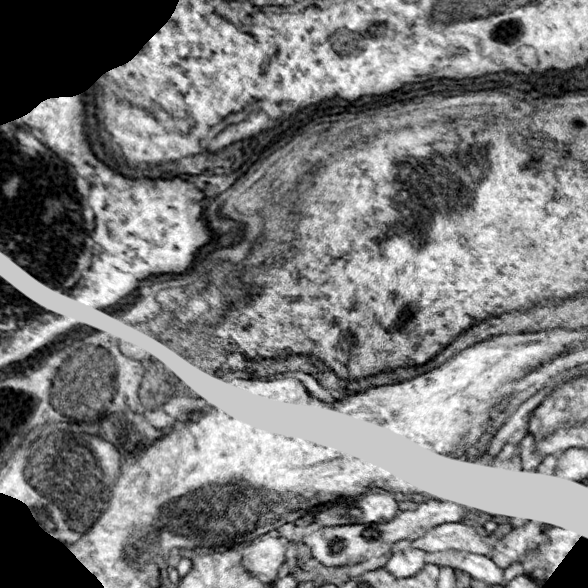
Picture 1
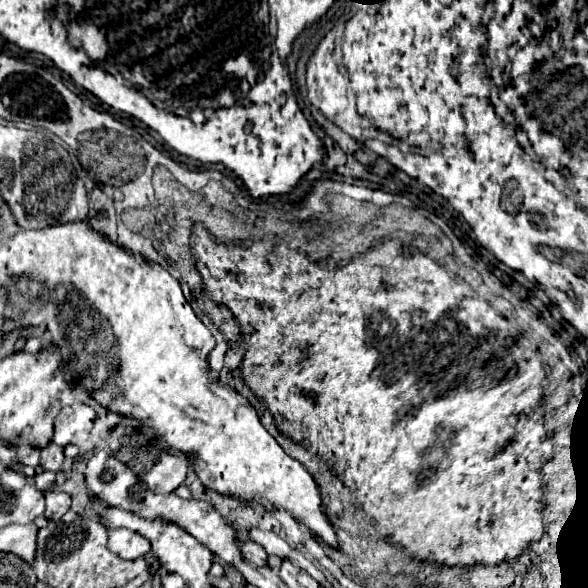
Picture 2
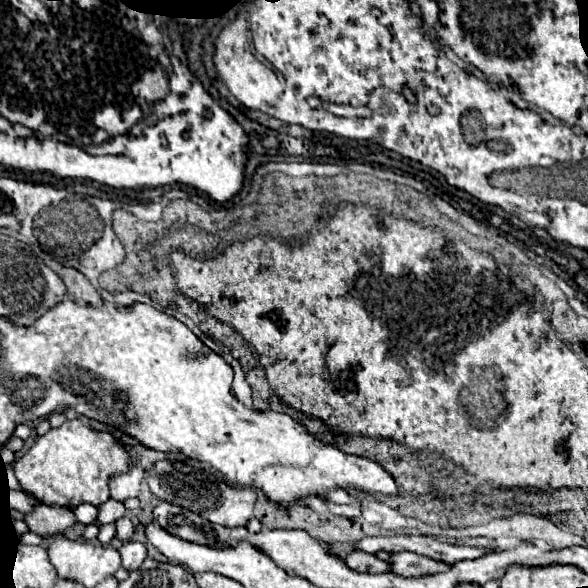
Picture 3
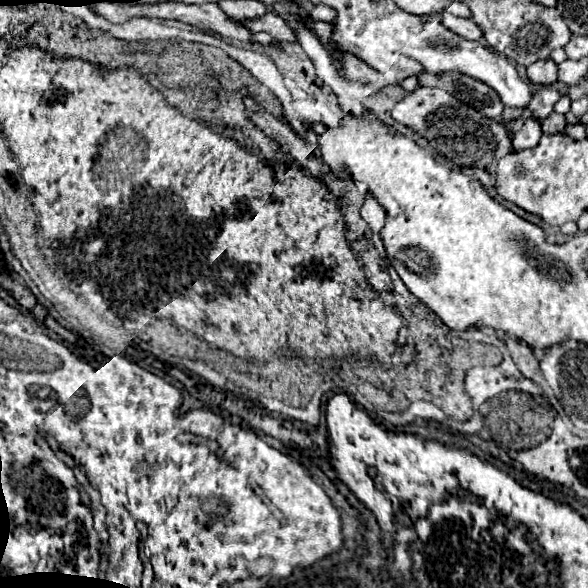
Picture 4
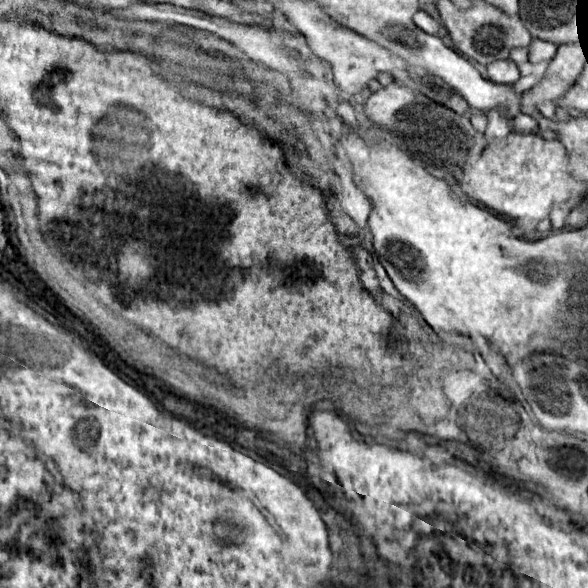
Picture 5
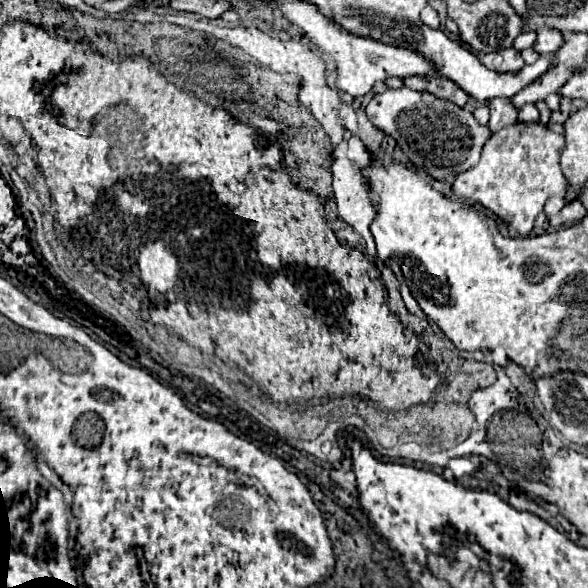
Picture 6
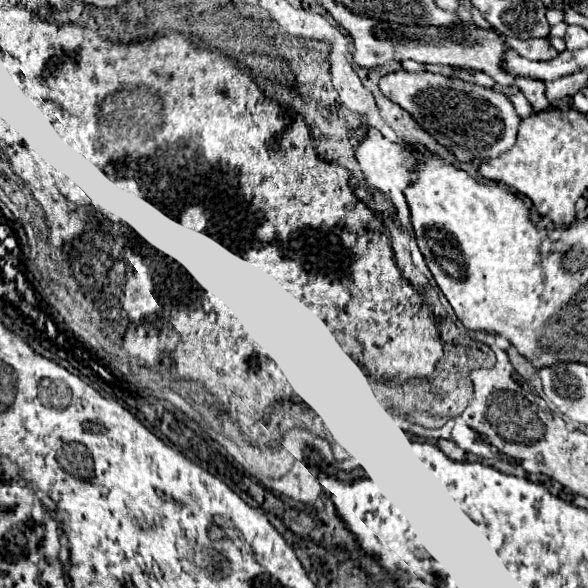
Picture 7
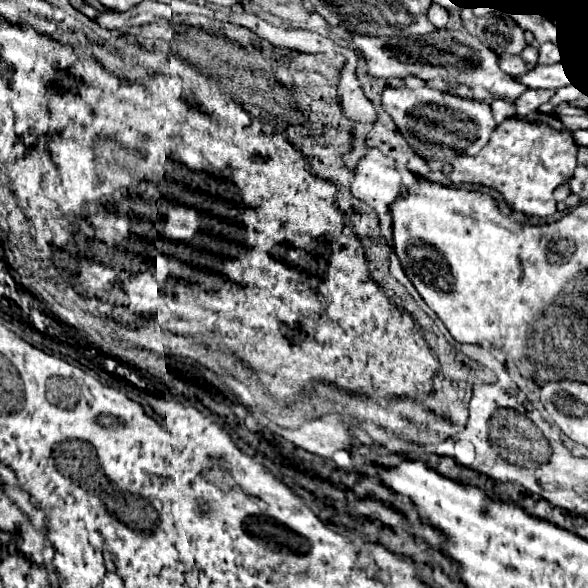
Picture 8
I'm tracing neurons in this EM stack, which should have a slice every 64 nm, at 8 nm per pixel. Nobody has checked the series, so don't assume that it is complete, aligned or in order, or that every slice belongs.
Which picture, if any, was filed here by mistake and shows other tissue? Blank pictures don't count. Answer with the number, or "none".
none

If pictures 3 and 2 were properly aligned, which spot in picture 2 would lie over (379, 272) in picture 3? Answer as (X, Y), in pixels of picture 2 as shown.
(393, 303)

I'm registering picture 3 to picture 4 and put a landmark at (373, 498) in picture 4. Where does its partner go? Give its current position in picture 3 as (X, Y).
(188, 99)

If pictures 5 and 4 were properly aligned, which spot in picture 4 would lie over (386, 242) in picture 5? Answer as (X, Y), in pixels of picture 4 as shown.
(402, 247)

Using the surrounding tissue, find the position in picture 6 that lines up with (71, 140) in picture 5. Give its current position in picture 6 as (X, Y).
(91, 148)

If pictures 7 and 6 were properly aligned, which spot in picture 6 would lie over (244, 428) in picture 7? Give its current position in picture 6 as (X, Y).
(284, 406)

